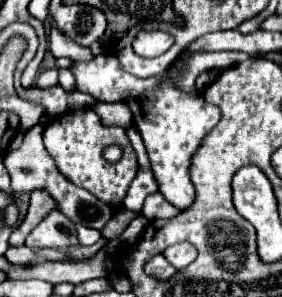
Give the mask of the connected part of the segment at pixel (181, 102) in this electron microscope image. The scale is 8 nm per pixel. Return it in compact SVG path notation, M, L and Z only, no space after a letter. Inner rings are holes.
M97 55L93 61L73 63L71 73L79 91L91 93L99 101L123 101L131 107L133 123L137 125L147 147L161 195L177 209L187 209L197 197L195 185L189 179L189 159L205 133L217 125L217 119L221 117L219 109L211 103L205 103L199 93L181 93L175 89L171 83L171 73L149 79L137 79L125 73L115 55Z

